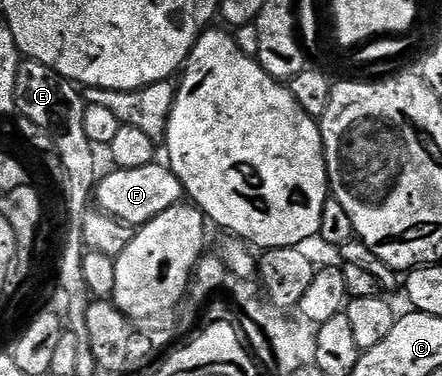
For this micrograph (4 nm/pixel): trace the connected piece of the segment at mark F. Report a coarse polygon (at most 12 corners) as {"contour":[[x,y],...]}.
{"contour":[[165,164],[111,168],[96,205],[124,225],[147,225],[183,200]]}

